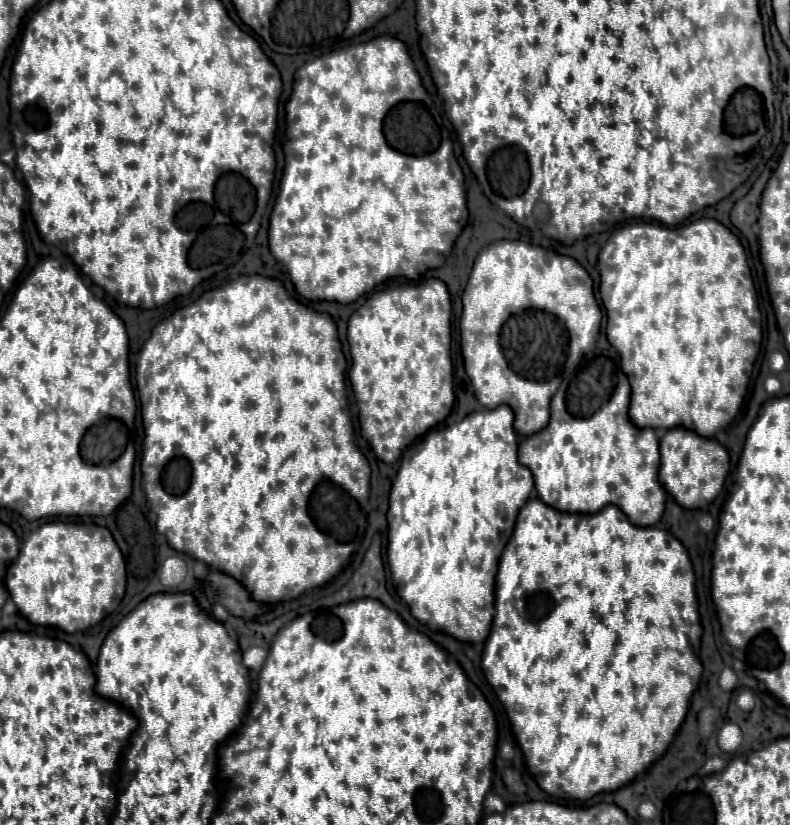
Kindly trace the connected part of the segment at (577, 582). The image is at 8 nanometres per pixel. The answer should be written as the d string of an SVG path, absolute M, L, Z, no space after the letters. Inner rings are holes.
M529 500L521 508L517 526L499 562L499 572L495 578L493 630L485 642L481 664L487 682L493 686L497 698L509 714L527 770L537 780L541 790L557 798L589 800L599 792L613 792L629 784L665 754L685 720L703 669L699 657L702 627L693 582L695 576L691 560L681 542L665 530L633 526L617 506L605 506L597 514L565 514L543 504L541 500ZM597 546L603 546L603 554L597 554ZM625 586L627 594L613 594L613 590L625 590Z

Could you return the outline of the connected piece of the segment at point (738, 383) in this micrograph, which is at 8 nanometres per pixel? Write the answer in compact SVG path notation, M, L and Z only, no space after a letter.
M701 218L685 226L657 226L655 222L629 224L618 229L607 240L605 248L599 252L597 268L599 268L599 278L601 278L599 294L607 310L607 340L621 354L621 370L627 374L629 384L631 384L631 406L629 406L631 422L637 428L649 426L649 428L671 430L671 428L683 426L705 438L711 438L715 432L727 428L731 420L735 418L735 414L740 411L743 396L747 390L747 382L749 382L747 360L757 356L757 350L761 346L761 314L757 308L751 270L747 266L747 258L745 258L739 238L733 236L723 224L709 220L709 218Z

